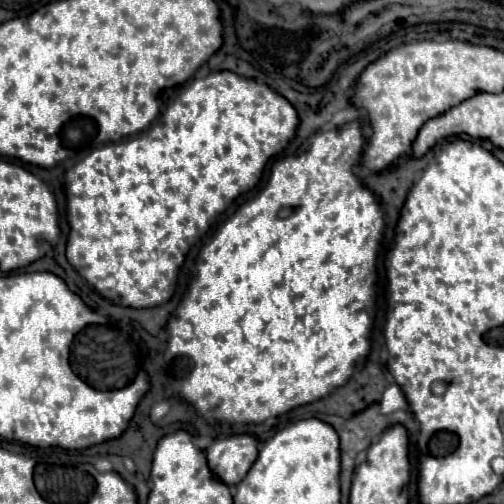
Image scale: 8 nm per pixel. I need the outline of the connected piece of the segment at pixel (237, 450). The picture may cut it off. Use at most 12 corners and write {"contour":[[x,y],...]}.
{"contour":[[253,435],[207,447],[213,473],[237,485],[257,459]]}

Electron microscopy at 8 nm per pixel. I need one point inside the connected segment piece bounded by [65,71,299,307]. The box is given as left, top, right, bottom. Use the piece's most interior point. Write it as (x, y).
(135, 207)

